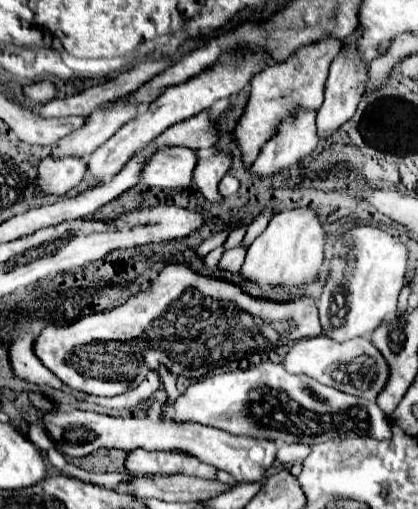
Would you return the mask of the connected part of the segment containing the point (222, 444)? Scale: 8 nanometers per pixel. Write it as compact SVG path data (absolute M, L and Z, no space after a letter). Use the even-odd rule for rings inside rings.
M45 411L41 417L43 427L55 443L55 449L67 457L85 457L101 447L105 449L123 449L133 451L145 447L147 451L185 451L187 455L197 457L203 463L213 465L231 473L239 483L261 481L265 471L275 461L277 443L267 439L253 439L247 435L229 435L217 427L205 427L199 423L167 423L167 419L149 419L149 417L111 417L95 411Z

